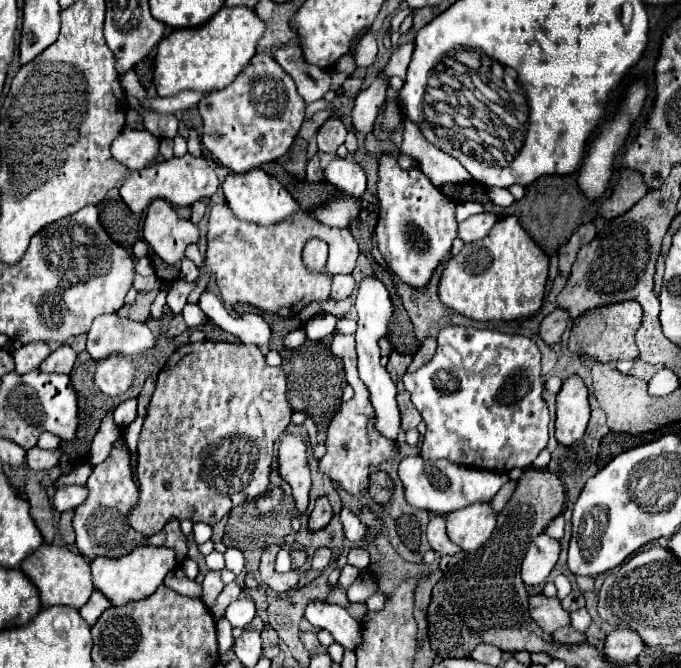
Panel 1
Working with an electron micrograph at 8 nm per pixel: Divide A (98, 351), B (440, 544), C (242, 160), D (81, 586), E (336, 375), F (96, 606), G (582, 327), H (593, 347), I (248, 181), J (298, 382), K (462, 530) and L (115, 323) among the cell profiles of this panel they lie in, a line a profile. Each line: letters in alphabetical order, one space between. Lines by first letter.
A L
B
C
D
E J
F
G H
I
K

